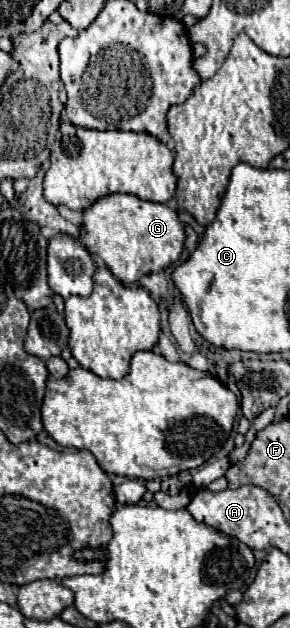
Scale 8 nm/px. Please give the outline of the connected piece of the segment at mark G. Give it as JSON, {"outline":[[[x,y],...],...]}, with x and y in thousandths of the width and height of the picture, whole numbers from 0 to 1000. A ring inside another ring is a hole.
{"outline":[[[369,311],[286,336],[279,387],[334,403],[376,432],[431,454],[479,447],[493,438],[548,435],[603,419],[638,390],[638,361],[610,336],[528,320],[493,320],[466,311]]]}

